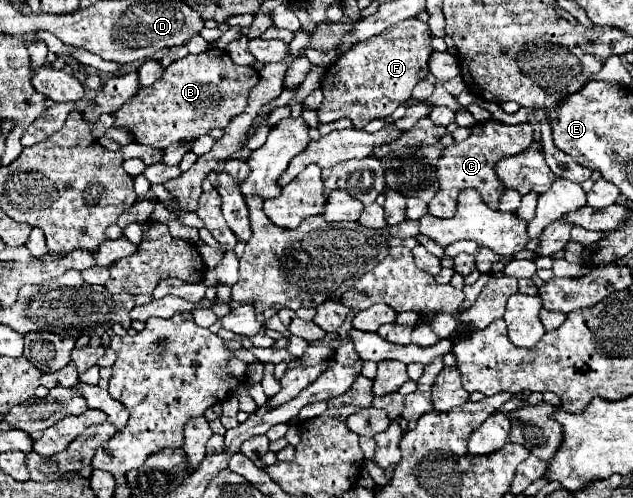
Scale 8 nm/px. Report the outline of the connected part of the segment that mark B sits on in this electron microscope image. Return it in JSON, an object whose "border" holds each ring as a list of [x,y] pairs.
{"border":[[[211,47],[205,53],[173,61],[157,83],[143,87],[113,115],[115,125],[129,129],[137,143],[155,149],[167,149],[173,143],[189,143],[211,129],[225,129],[229,119],[245,109],[249,91],[257,81],[259,75],[253,67],[237,65],[223,49]]]}

